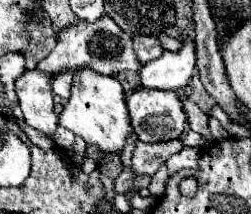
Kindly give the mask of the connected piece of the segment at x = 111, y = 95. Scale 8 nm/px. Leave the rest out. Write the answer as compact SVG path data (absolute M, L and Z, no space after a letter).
M81 68L73 72L71 98L63 106L57 124L81 136L87 146L99 146L103 152L121 152L125 148L127 136L133 134L123 86L115 76L97 74L91 68Z

